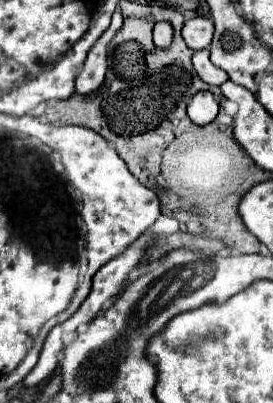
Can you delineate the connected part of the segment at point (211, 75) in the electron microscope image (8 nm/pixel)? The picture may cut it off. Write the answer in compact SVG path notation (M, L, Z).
M199 50L193 54L193 66L199 74L199 78L207 84L215 84L215 86L221 86L223 82L229 80L227 72L223 72L221 68L213 66L211 60L209 60L209 50Z

